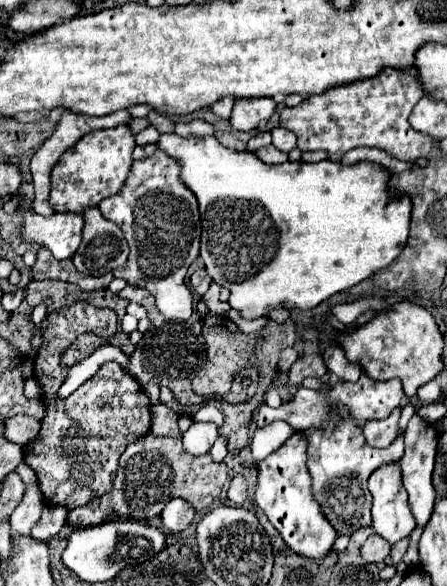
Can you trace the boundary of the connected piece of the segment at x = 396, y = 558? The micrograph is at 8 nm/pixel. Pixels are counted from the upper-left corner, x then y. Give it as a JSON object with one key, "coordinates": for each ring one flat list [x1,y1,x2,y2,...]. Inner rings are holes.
{"coordinates":[[405,539,405,543,399,543,397,547,393,547,385,563,387,563,387,565,397,565,397,563,401,561,401,557,405,555,405,551,407,551,407,547,409,547,409,539]]}

